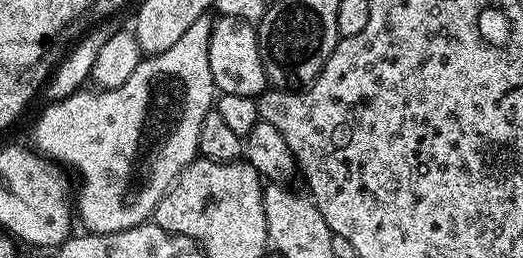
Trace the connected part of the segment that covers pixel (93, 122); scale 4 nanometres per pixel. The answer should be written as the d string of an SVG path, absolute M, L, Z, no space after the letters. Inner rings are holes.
M210 16L197 19L169 51L161 51L144 56L137 71L125 79L125 83L116 89L99 89L95 93L80 91L63 98L60 101L52 101L47 105L48 109L35 121L35 142L34 148L42 153L44 157L66 167L77 178L77 217L83 220L82 227L88 233L111 233L125 231L127 228L137 227L143 222L152 220L157 203L170 191L174 185L176 177L189 162L199 157L199 140L201 139L201 123L205 120L205 115L212 112L217 101L217 90L213 83L213 71L209 71L209 39L211 38L211 26L213 24Z

